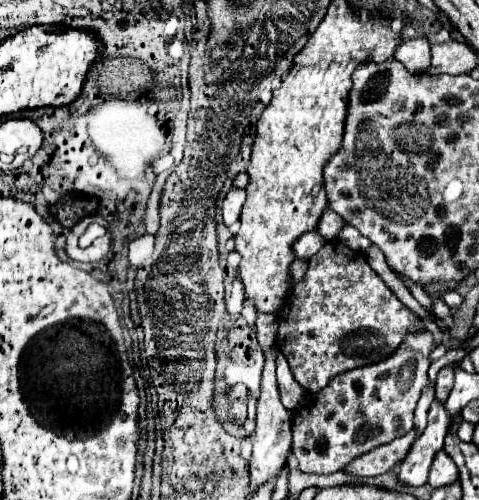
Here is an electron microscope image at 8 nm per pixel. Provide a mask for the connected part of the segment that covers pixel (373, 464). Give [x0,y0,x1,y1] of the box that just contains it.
[342,432,416,476]

